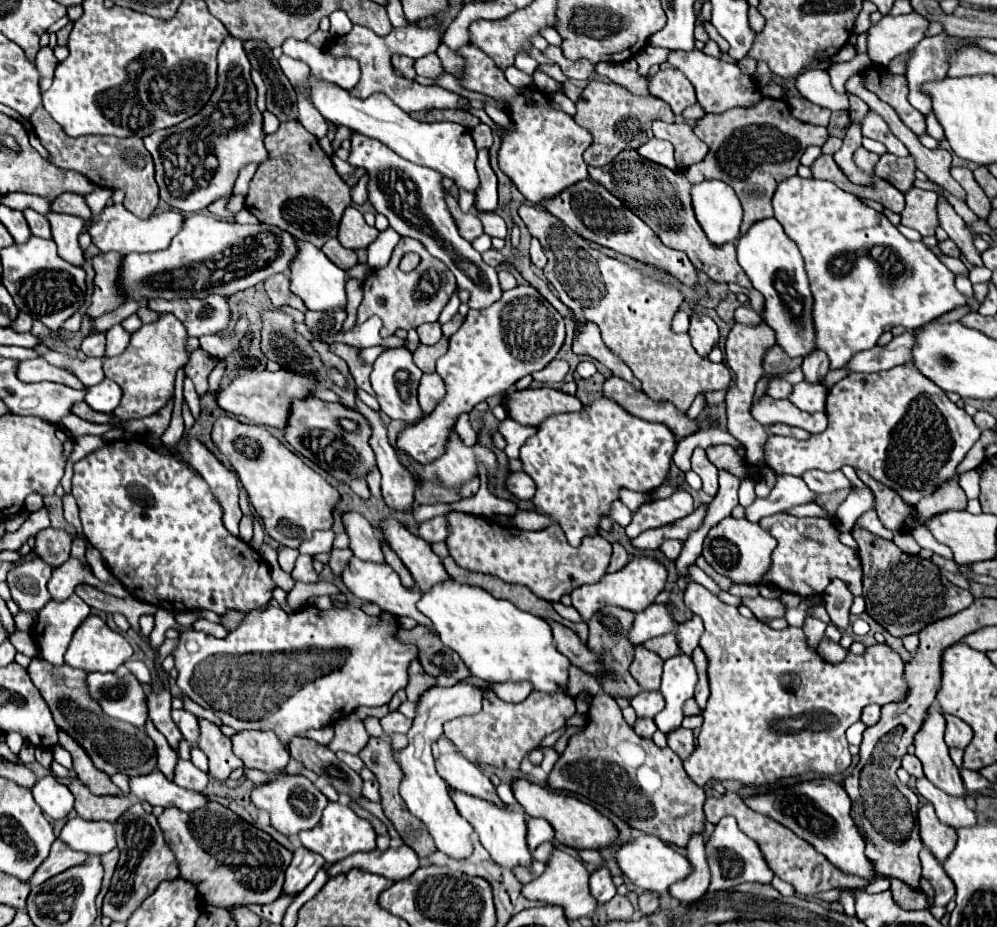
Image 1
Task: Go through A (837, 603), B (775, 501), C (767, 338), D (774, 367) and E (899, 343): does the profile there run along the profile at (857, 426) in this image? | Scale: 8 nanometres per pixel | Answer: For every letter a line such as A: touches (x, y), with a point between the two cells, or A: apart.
A: apart
B: touches (789, 474)
C: touches (764, 451)
D: apart
E: touches (880, 371)

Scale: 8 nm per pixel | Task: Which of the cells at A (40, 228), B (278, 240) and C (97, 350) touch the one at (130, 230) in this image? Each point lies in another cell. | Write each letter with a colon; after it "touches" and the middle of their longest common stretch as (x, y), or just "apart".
A: apart
B: touches (161, 249)
C: apart

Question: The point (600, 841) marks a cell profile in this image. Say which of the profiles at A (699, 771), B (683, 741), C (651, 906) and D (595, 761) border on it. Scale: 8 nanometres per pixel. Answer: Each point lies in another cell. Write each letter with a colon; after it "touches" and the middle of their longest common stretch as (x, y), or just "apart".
A: apart
B: apart
C: apart
D: touches (556, 791)

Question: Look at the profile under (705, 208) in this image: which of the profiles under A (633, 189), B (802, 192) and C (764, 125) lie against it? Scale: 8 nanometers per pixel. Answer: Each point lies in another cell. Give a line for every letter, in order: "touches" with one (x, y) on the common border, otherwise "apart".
A: touches (701, 225)
B: apart
C: touches (735, 194)

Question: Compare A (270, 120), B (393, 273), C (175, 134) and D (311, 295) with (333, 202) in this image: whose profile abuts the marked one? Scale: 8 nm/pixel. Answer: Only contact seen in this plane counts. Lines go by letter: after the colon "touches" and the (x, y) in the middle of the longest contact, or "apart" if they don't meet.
A: touches (275, 131)
B: apart
C: touches (267, 151)
D: touches (309, 242)

